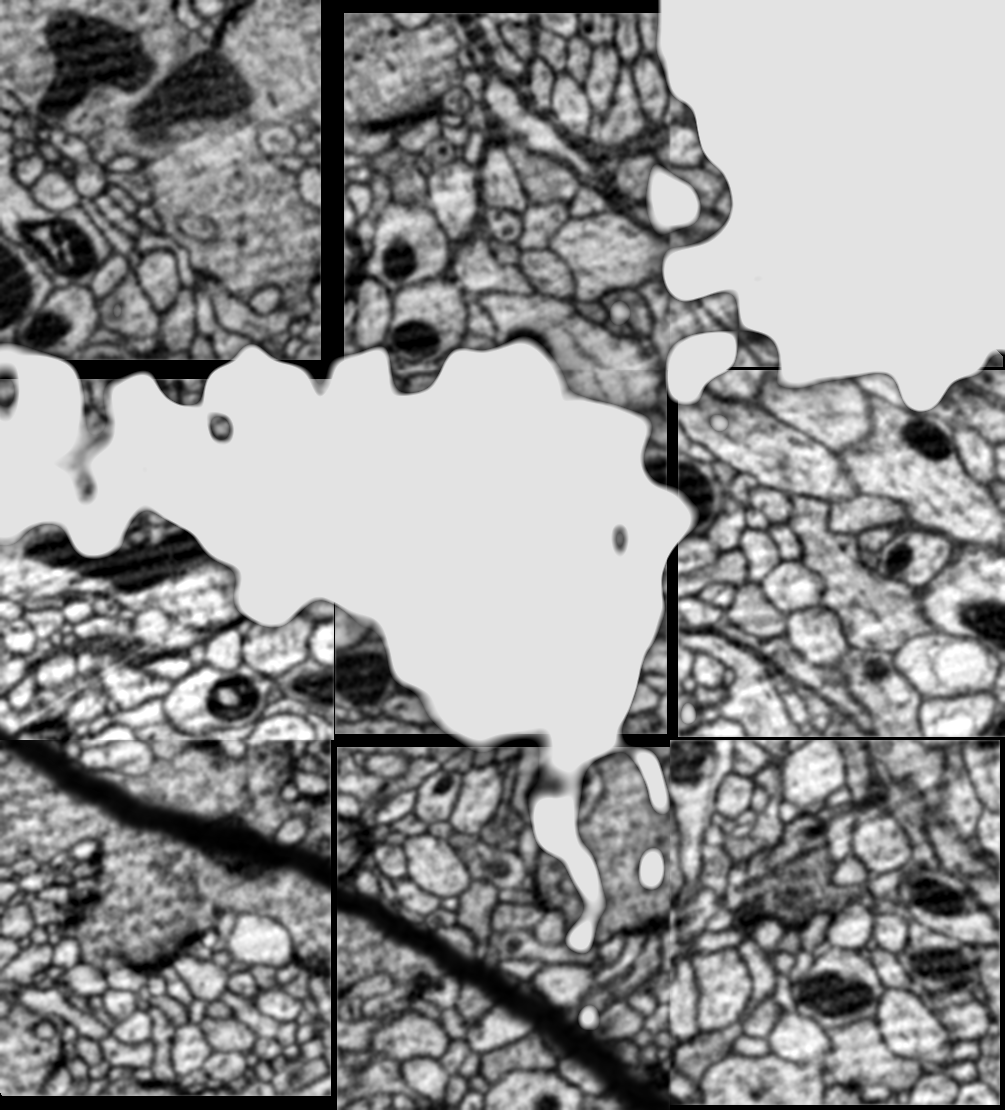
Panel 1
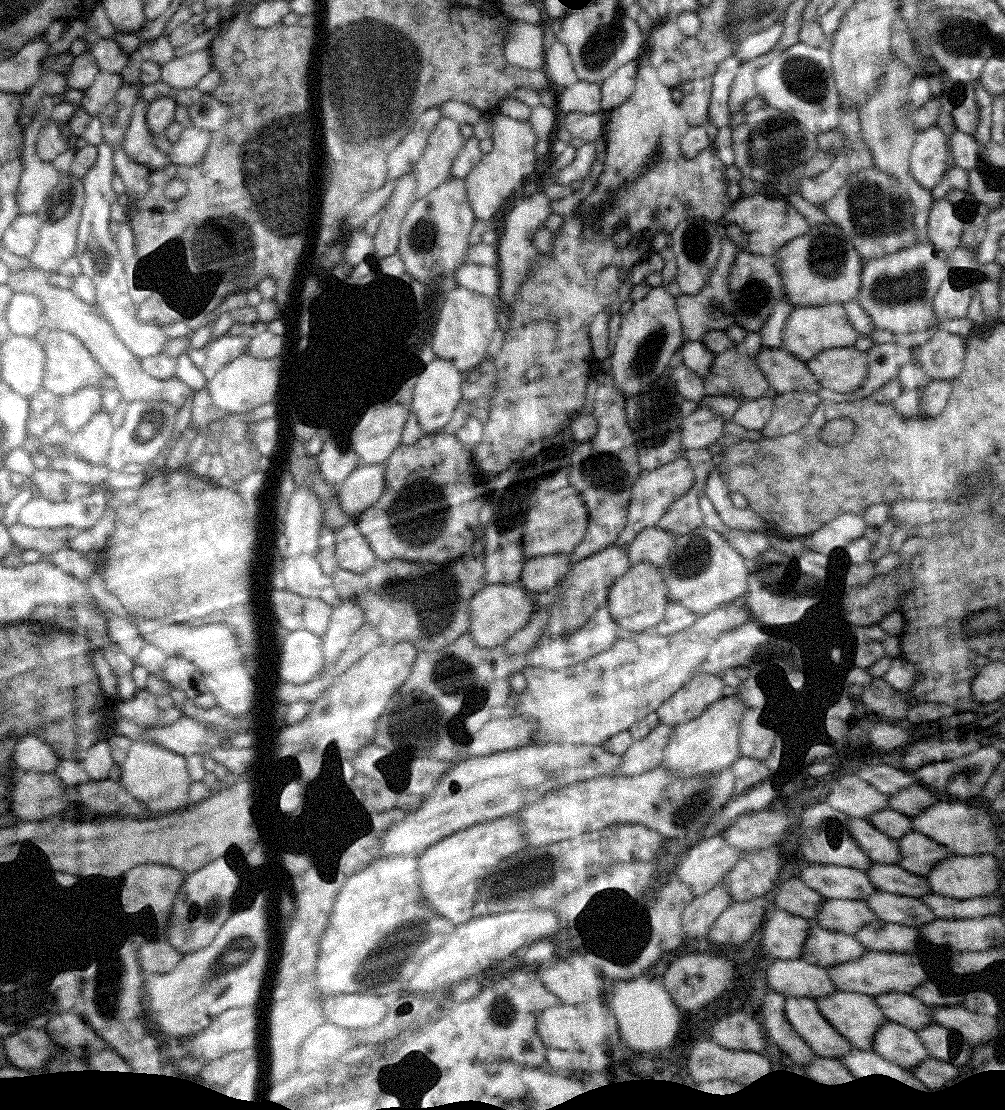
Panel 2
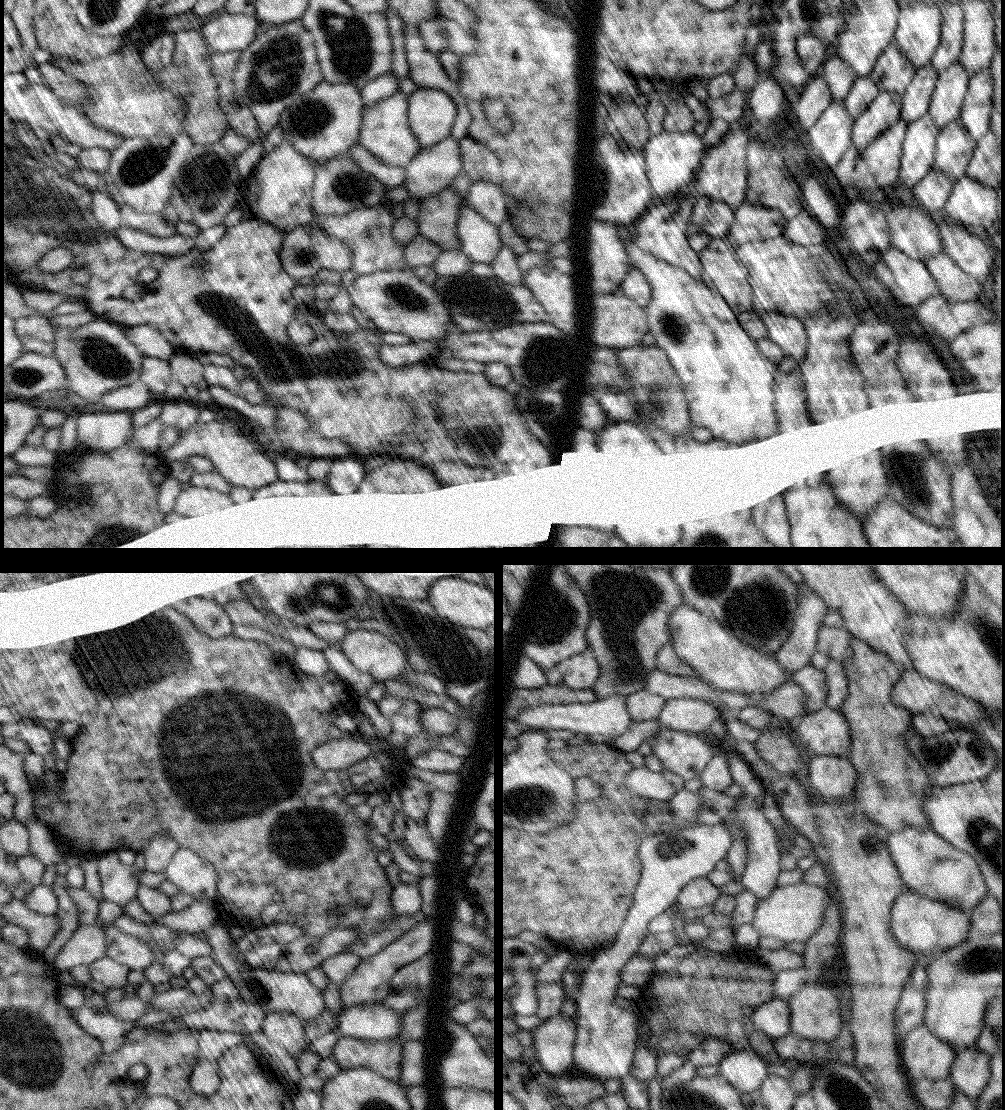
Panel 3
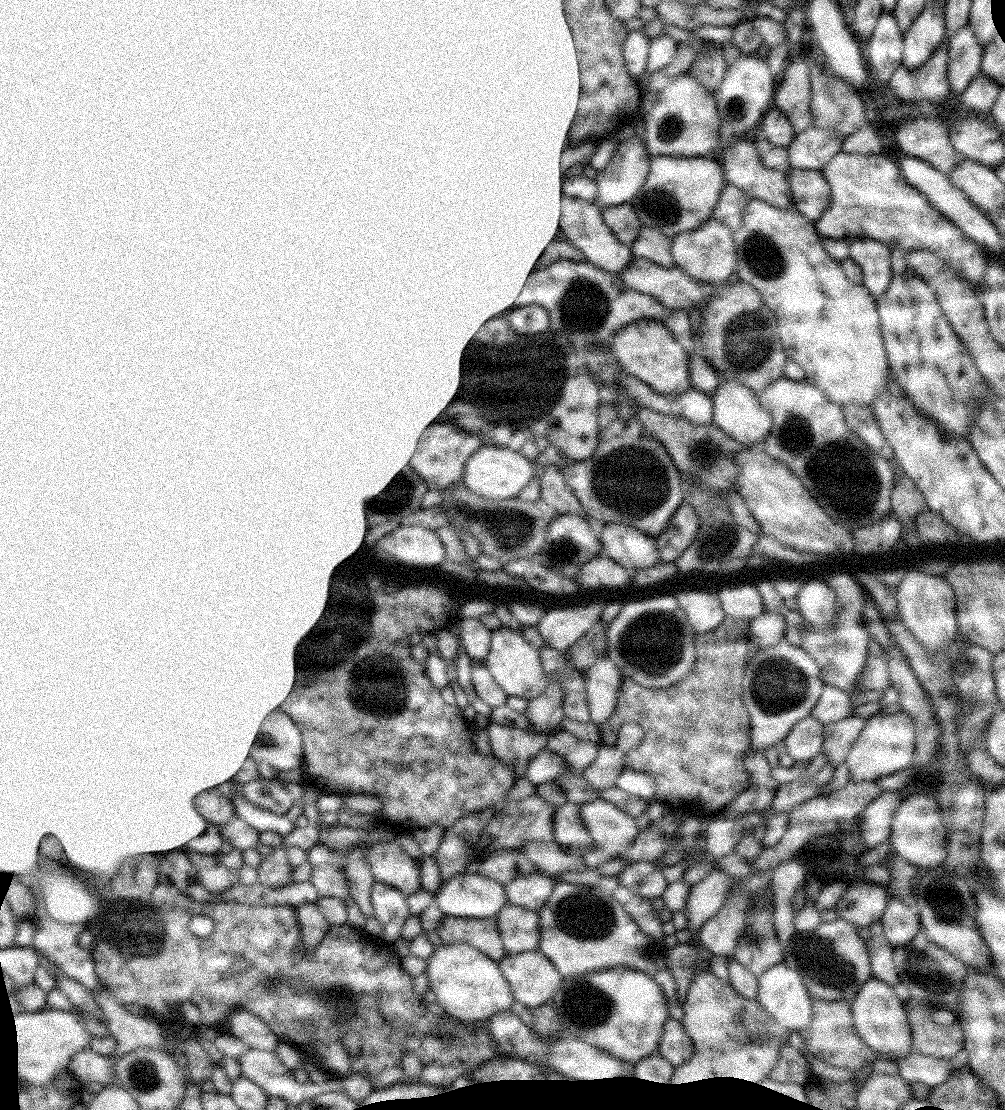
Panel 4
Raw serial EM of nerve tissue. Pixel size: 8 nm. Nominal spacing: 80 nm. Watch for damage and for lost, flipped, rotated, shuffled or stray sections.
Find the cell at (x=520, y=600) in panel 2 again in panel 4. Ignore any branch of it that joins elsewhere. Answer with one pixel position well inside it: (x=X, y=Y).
(x=739, y=412)

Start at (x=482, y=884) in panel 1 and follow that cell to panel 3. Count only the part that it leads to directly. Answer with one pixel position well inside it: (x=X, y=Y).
(x=368, y=985)

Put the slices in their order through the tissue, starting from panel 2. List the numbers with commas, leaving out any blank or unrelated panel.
2, 3, 1, 4

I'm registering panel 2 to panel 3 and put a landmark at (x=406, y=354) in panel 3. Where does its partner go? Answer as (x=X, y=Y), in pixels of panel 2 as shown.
(x=600, y=339)

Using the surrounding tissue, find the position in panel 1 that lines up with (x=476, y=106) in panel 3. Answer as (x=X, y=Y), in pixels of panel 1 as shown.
(x=188, y=238)

